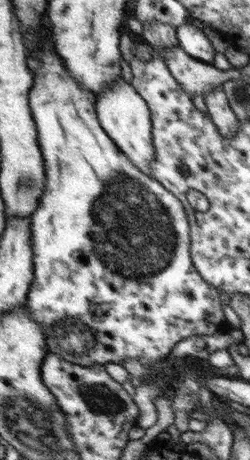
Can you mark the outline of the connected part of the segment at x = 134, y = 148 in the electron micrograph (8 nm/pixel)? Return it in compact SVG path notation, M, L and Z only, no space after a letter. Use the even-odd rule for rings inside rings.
M124 78L117 79L95 102L96 114L108 137L126 154L126 157L142 172L151 176L151 161L154 161L151 113L145 99Z

